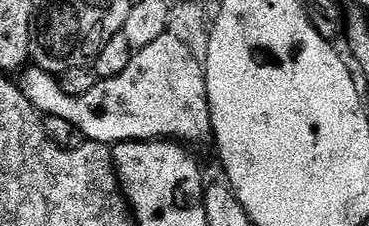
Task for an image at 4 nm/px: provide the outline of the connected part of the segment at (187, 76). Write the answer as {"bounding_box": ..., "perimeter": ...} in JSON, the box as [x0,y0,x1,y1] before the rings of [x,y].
{"bounding_box":[21,32,212,146],"perimeter":[[[169,32],[149,43],[149,47],[138,50],[121,75],[96,80],[93,91],[84,97],[65,95],[56,74],[38,67],[24,68],[21,76],[25,99],[33,103],[40,115],[73,123],[87,141],[109,146],[121,141],[160,139],[191,143],[187,141],[203,141],[212,136],[205,65],[198,62],[184,43]]]}

